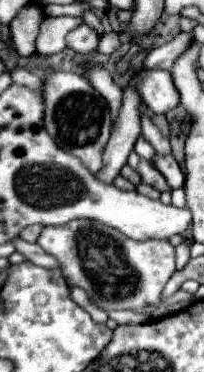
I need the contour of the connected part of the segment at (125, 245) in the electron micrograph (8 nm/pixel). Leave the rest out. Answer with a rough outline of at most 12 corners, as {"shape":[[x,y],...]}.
{"shape":[[92,220],[38,244],[104,310],[156,304],[176,270],[168,240]]}

